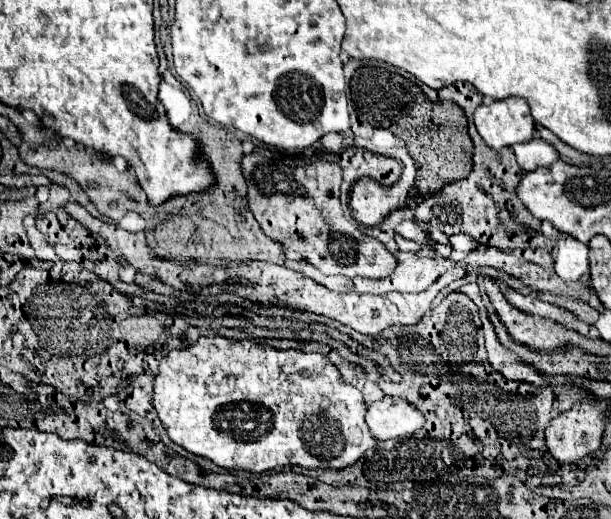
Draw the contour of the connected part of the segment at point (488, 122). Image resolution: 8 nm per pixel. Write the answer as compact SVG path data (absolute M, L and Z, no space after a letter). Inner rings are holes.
M510 98L492 104L480 104L474 112L474 124L482 140L490 148L514 146L530 142L536 134L536 124L526 100Z

